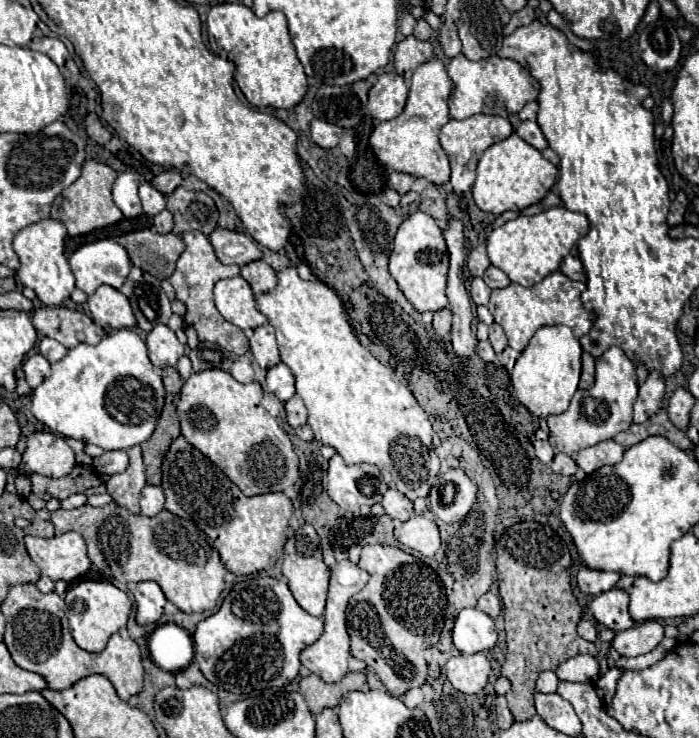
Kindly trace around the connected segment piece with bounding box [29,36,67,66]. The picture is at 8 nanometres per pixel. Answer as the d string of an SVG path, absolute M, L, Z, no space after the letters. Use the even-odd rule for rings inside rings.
M47 36L45 38L33 38L29 42L29 48L47 54L57 66L63 66L65 64L67 48L65 48L65 44L59 38L47 38Z

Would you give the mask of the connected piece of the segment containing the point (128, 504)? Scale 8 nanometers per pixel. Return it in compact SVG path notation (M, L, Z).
M133 446L127 450L129 466L121 474L113 474L107 480L107 492L113 502L127 508L131 514L139 514L139 496L145 482L145 466L141 460L141 446Z

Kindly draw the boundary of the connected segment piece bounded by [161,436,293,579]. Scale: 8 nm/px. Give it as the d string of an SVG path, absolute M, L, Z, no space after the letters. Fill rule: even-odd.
M183 436L175 438L163 460L163 484L165 510L175 514L175 500L181 504L195 524L213 540L213 548L219 552L227 570L237 576L267 571L271 568L271 556L277 542L283 538L289 518L293 514L291 500L283 492L271 492L261 496L245 496L225 474L197 448L187 444Z

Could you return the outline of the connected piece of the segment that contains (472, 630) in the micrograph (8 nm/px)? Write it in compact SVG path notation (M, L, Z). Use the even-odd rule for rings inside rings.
M477 608L461 610L453 626L453 644L463 654L491 650L497 644L495 622Z

